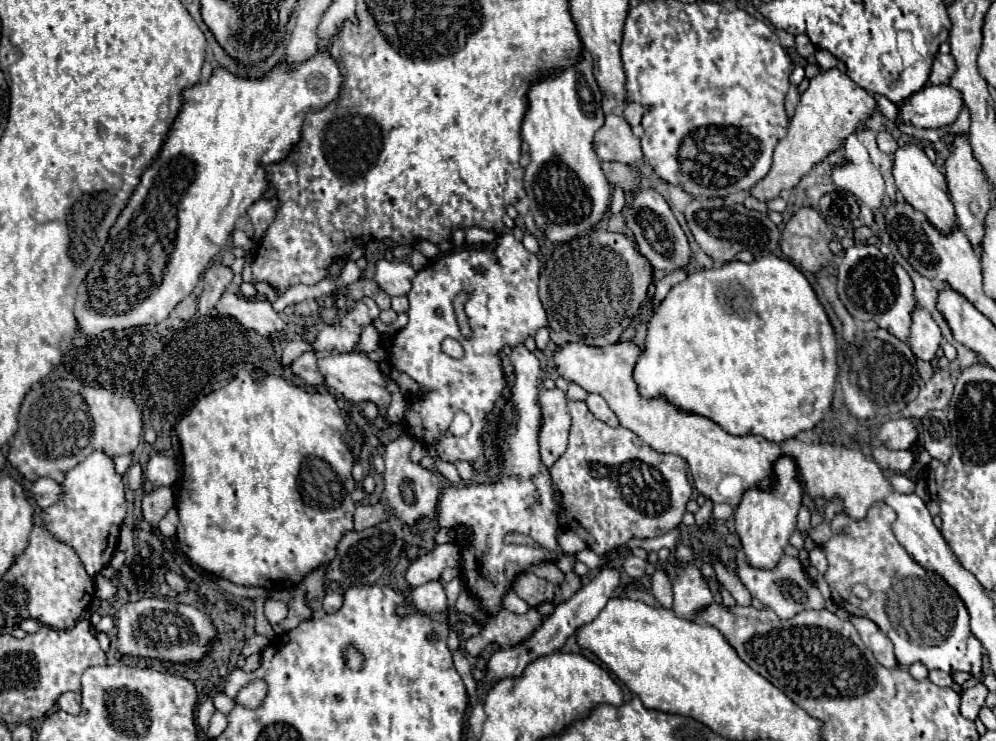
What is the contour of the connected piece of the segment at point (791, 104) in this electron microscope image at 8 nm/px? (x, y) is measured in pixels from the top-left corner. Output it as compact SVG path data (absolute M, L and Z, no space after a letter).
M791 86L789 92L787 92L787 98L785 98L785 110L787 110L789 116L795 114L795 108L797 108L797 104L799 104L799 98L801 98L799 88L797 88L797 86Z

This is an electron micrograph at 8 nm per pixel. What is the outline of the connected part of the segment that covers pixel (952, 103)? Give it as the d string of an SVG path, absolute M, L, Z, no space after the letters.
M927 84L899 108L899 118L917 128L941 128L953 124L963 106L965 102L959 90L947 84Z

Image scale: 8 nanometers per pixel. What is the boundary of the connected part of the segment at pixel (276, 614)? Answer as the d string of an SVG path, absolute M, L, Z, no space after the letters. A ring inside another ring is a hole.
M267 600L265 602L265 616L267 616L269 624L279 624L287 616L287 602Z

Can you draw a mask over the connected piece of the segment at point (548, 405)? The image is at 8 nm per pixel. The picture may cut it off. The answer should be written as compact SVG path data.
M559 388L543 390L539 394L539 406L541 406L539 452L541 452L541 462L547 468L551 468L567 448L571 416L567 412L565 392L561 392Z

